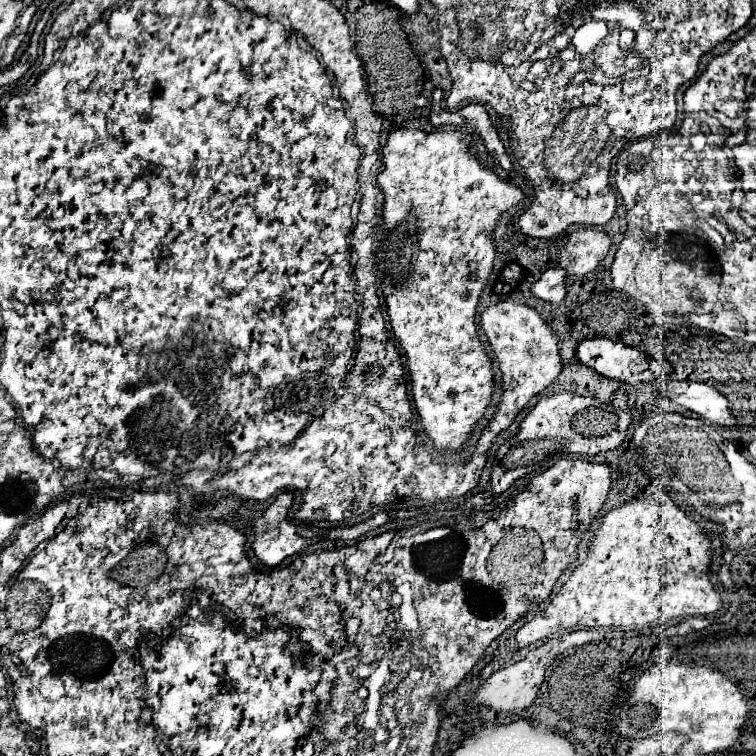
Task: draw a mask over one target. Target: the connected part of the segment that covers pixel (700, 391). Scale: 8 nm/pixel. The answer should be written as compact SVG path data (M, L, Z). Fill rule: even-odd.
M681 381L681 393L671 393L671 401L705 417L721 427L735 427L737 421L729 411L727 399L711 385Z

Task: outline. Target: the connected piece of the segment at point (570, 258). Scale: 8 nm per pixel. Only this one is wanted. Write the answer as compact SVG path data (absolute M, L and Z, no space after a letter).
M581 227L569 235L569 241L559 259L559 267L563 267L571 279L585 277L595 271L599 261L607 255L609 245L611 239L603 231Z

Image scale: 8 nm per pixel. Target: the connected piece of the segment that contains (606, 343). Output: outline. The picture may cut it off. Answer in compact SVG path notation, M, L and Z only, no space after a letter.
M583 339L583 341L579 341L577 347L575 347L575 359L581 365L591 367L593 371L597 371L603 377L625 381L625 383L631 383L631 385L647 383L651 379L667 377L671 373L669 363L655 361L653 357L647 357L647 355L643 355L641 351L637 351L633 347L627 347L623 343L615 343L615 341L609 341L609 339Z

